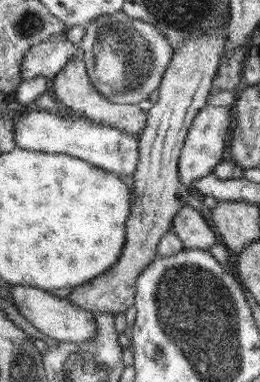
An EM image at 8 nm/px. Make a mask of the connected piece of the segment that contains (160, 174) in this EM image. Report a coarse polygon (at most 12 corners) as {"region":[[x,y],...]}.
{"region":[[221,29],[174,47],[137,135],[125,247],[73,289],[91,314],[136,281],[187,203],[179,156],[225,53]]}

